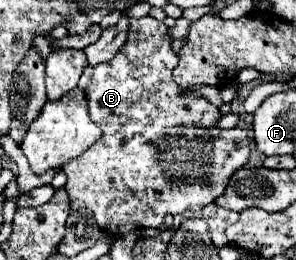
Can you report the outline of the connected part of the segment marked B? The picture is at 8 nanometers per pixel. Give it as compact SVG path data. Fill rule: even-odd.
M143 16L139 20L131 20L129 22L127 42L121 46L117 56L111 62L105 62L105 64L99 64L99 66L93 68L93 76L91 76L91 82L89 82L89 88L87 88L85 96L87 96L87 104L89 104L89 116L91 116L91 120L97 126L101 126L103 136L89 150L85 150L79 158L67 162L63 166L63 172L67 174L65 190L69 194L71 210L89 208L93 212L93 218L95 218L95 222L97 222L97 226L101 228L103 234L121 236L121 234L127 234L127 232L133 232L133 230L139 230L139 228L147 228L147 226L159 228L167 214L175 216L175 214L183 214L187 210L201 210L207 204L215 202L215 198L219 198L225 192L225 186L229 184L229 178L237 170L241 170L241 168L245 168L249 164L249 154L251 154L251 136L249 136L249 132L245 128L239 128L239 126L233 128L233 130L217 128L217 122L223 116L219 106L213 106L209 100L205 100L197 92L185 92L183 88L177 86L177 82L173 82L171 72L177 66L177 54L171 50L171 42L173 40L169 38L169 26L165 26L163 22L159 22L159 20L151 18L151 16Z

